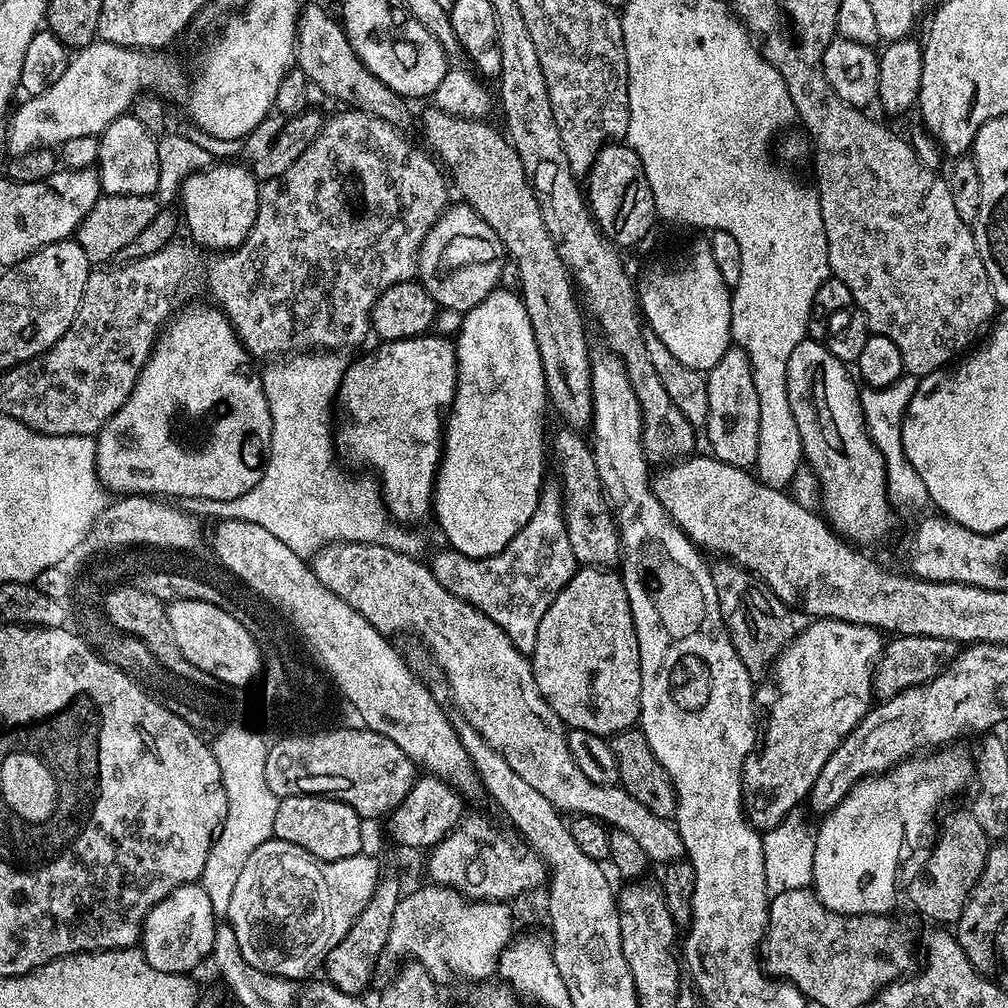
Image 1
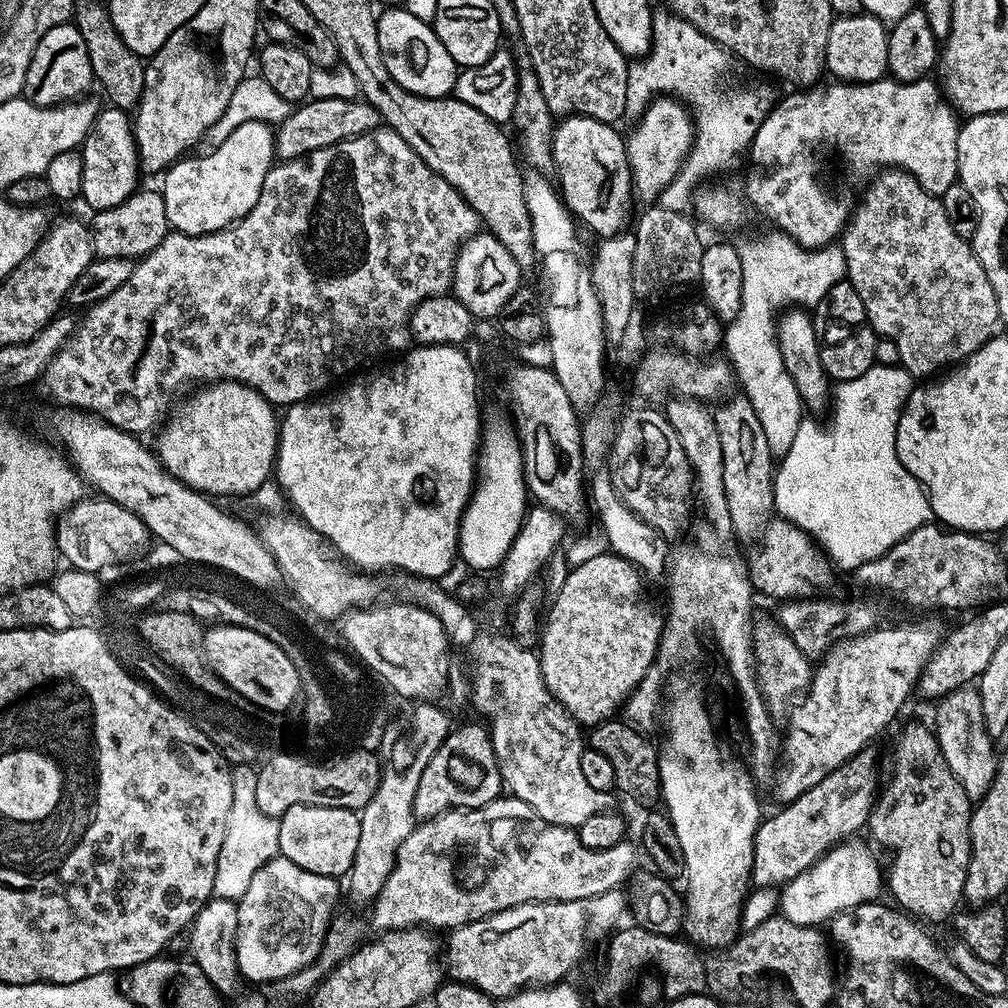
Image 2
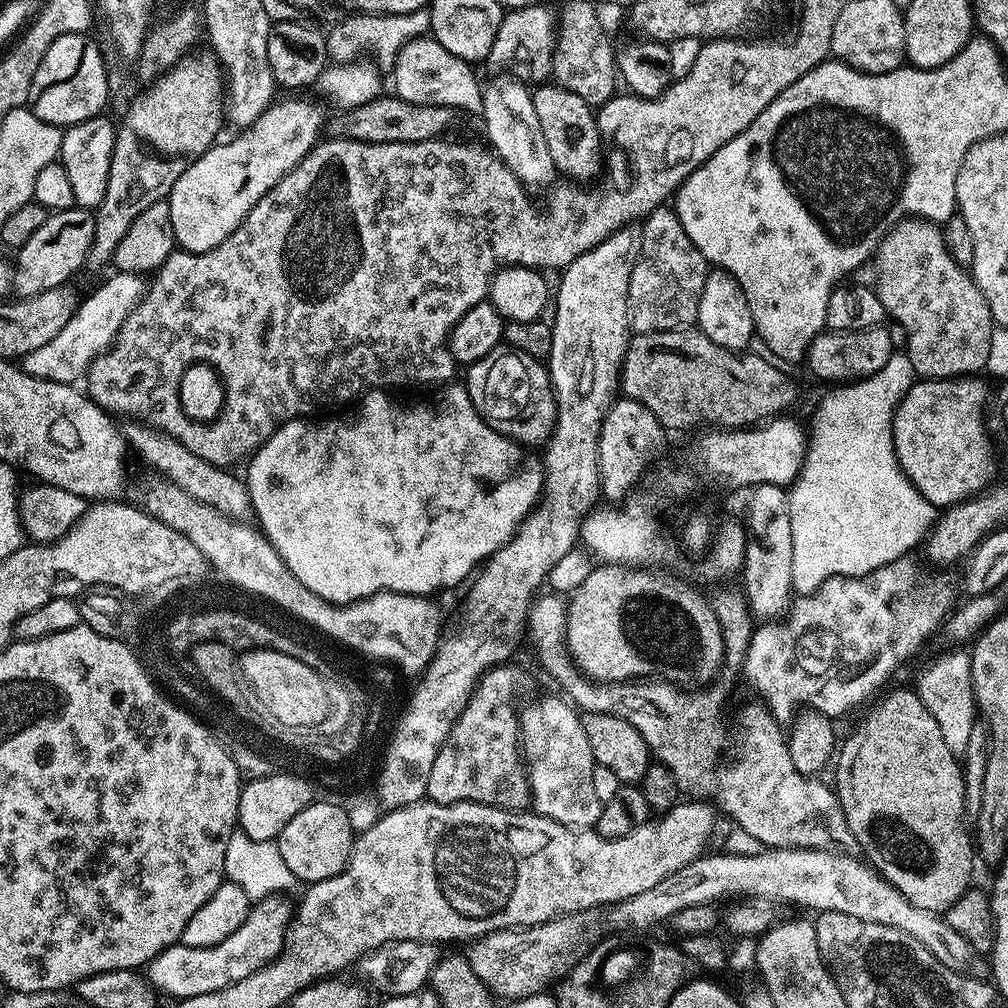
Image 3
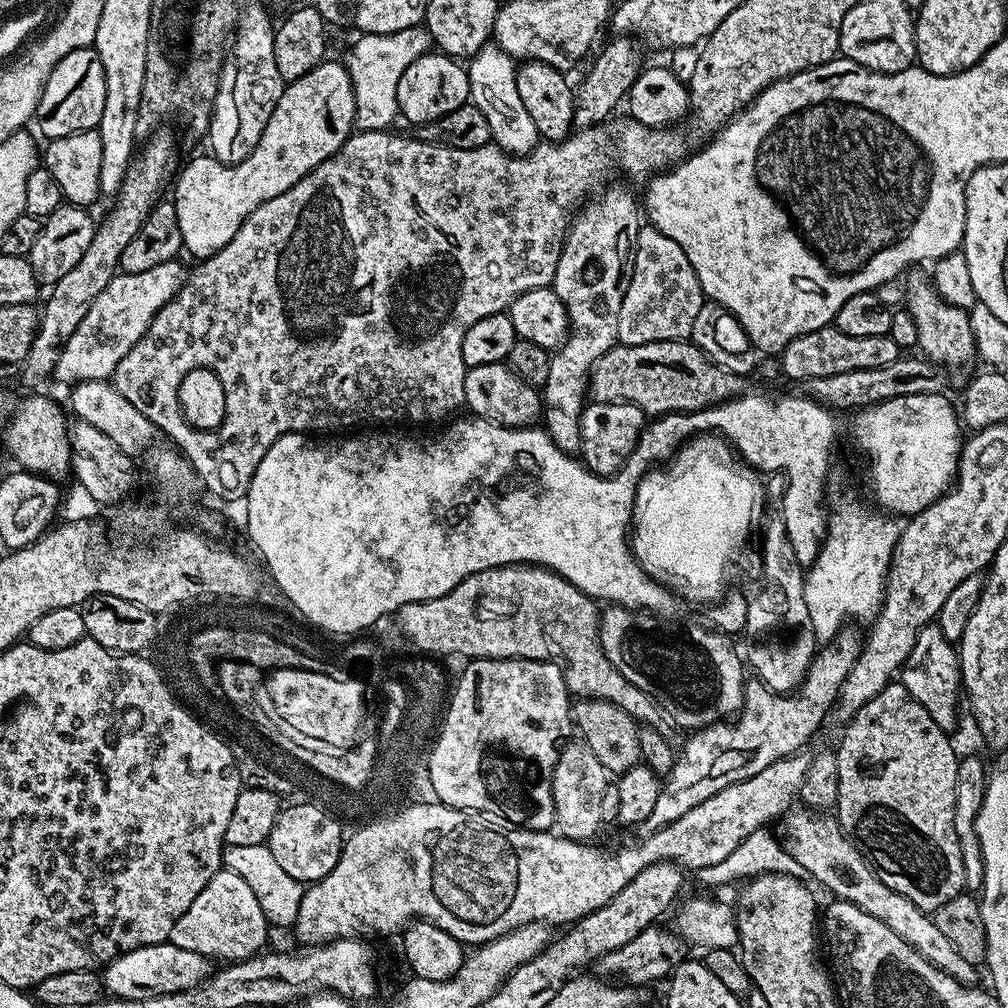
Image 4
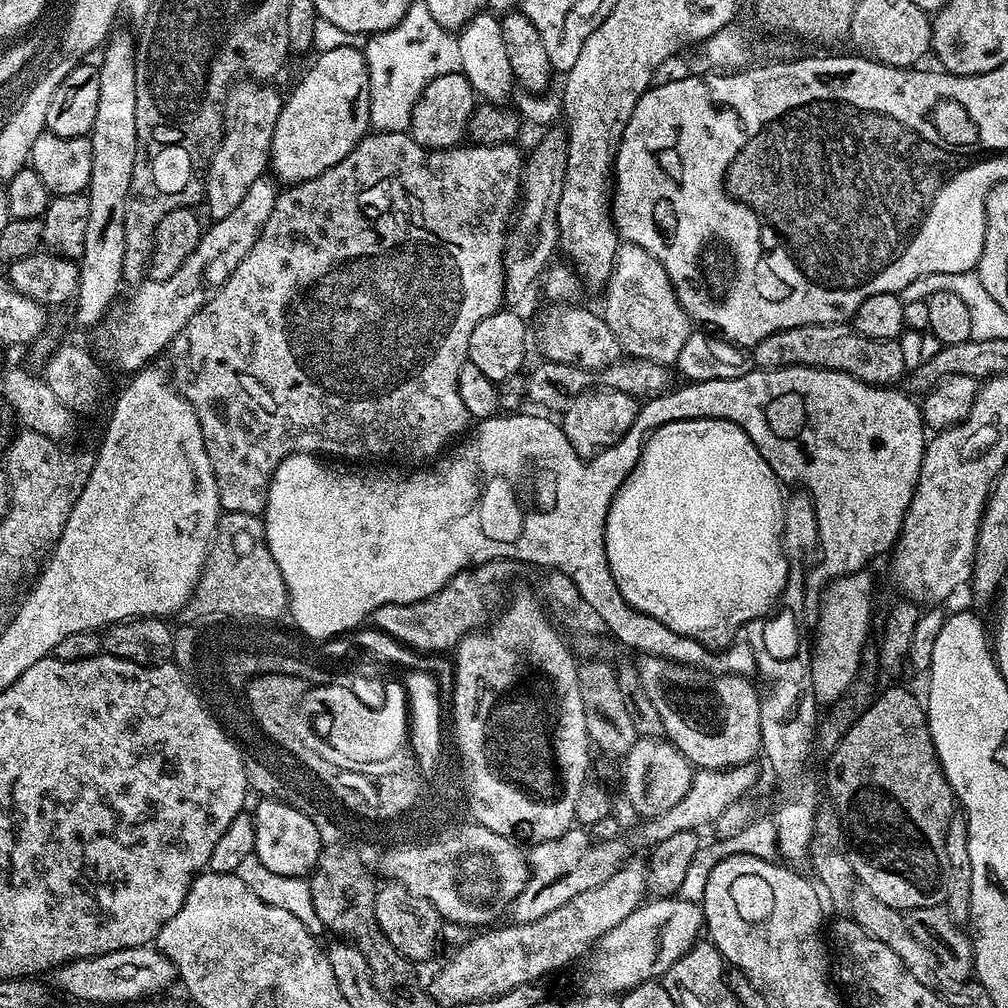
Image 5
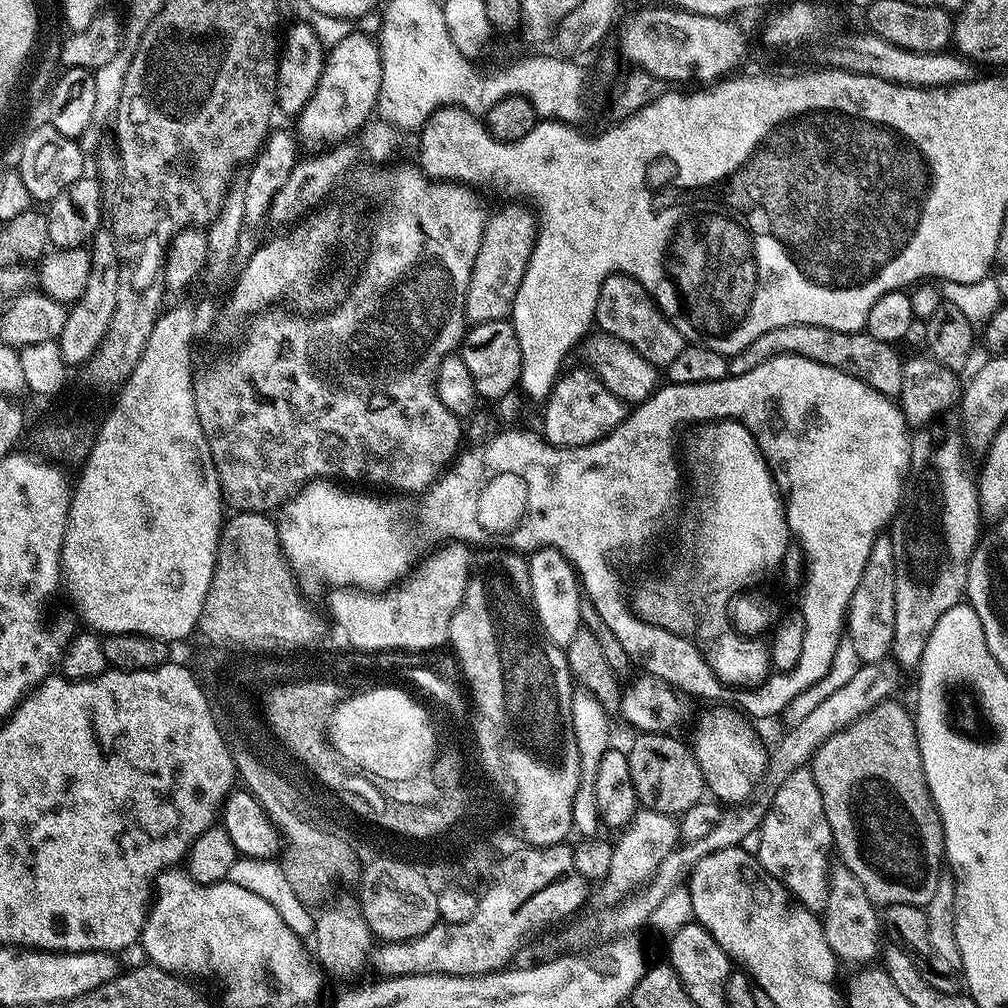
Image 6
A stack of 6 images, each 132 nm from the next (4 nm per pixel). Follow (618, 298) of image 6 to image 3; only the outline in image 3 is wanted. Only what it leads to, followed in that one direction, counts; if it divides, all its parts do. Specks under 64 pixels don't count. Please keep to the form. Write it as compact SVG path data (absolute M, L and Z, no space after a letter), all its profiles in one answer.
M668 206L655 208L642 221L640 253L630 274L629 329L637 336L691 329L698 318L698 302L702 302L702 286L706 286L709 271L707 258L690 242L676 211Z

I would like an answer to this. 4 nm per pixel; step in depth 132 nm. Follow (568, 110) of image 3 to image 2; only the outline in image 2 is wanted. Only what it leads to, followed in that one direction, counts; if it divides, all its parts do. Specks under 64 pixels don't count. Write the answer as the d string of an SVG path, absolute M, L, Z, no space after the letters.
M589 116L563 117L552 130L552 166L558 191L573 217L590 231L597 232L600 238L616 236L625 231L634 216L634 177L628 161L628 146L625 137L619 136L616 130L613 125Z

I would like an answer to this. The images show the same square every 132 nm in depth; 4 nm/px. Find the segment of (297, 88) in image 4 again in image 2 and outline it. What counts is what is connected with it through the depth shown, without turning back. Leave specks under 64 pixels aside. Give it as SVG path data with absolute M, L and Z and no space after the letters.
M244 122L226 142L208 151L212 152L181 158L163 173L162 195L169 229L193 234L221 232L250 214L258 194L262 194L262 182L266 182L266 174L277 159L276 134L271 124Z

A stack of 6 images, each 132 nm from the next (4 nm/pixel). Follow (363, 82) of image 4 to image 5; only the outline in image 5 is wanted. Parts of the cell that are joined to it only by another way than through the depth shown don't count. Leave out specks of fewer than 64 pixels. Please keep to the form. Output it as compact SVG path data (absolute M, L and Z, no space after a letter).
M414 2L410 10L406 10L402 22L390 30L369 35L362 51L370 78L368 123L378 132L408 132L412 126L412 111L422 90L426 90L434 78L454 74L462 66L457 37L434 22L433 15L422 2Z

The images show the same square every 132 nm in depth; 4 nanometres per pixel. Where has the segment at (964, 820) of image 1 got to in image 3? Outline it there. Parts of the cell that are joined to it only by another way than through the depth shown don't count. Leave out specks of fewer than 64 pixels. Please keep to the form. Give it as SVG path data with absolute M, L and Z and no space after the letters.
M900 688L897 692L892 692L881 704L876 704L872 708L872 713L853 730L848 736L848 741L841 743L838 748L838 755L834 760L836 768L836 784L834 791L840 800L841 809L845 812L846 822L849 824L850 832L856 840L856 847L862 853L863 859L871 864L881 876L899 890L914 906L922 906L922 910L934 910L938 913L945 913L962 894L967 892L972 880L972 860L974 861L974 840L970 835L970 828L964 825L964 769L961 761L954 754L950 754L950 749L946 747L946 741L942 738L942 730L938 730L938 722L930 715L930 710L922 702L919 691L908 688Z

